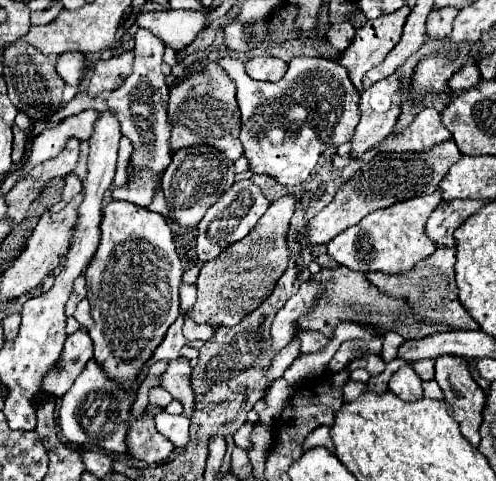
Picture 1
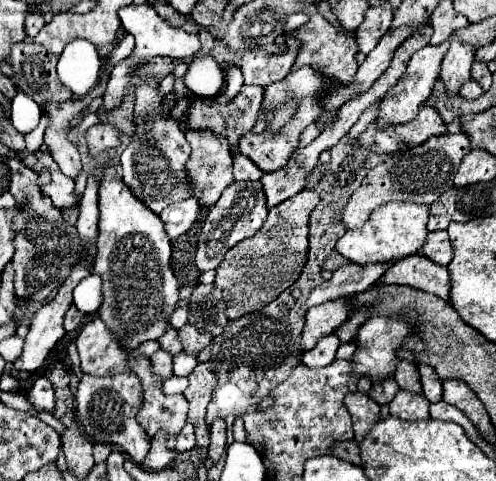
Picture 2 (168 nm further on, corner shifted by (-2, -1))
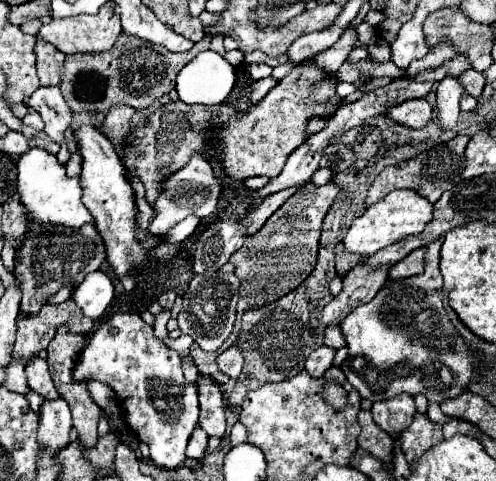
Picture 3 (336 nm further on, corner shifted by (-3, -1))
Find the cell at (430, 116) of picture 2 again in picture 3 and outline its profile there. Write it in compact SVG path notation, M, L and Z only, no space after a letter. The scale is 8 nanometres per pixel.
M410 99L410 101L404 101L400 105L394 105L386 111L386 115L404 125L404 127L410 127L410 129L424 129L432 117L434 117L434 111L432 111L432 105L424 99Z

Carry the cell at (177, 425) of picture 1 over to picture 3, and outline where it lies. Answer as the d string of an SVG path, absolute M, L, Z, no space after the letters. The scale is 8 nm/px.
M196 427L190 441L188 441L188 447L186 447L186 455L188 457L194 457L194 459L202 459L204 457L204 449L208 445L208 435L204 433L204 429Z

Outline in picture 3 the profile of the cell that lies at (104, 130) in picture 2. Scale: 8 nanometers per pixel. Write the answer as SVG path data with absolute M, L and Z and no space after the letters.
M116 105L108 111L100 131L112 141L118 143L120 147L124 147L126 143L130 143L128 139L132 137L132 115L136 111L128 105Z

